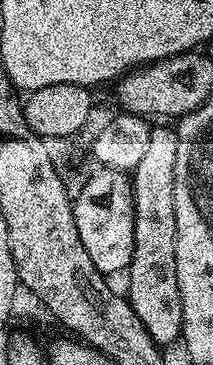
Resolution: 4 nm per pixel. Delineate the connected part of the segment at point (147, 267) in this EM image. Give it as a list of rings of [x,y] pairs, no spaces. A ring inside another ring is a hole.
[[[156,125],[149,136],[149,148],[145,148],[145,156],[141,156],[141,164],[133,171],[131,199],[135,209],[133,224],[133,256],[131,264],[125,271],[127,291],[125,297],[131,303],[133,312],[137,312],[137,320],[146,328],[149,336],[156,344],[171,342],[180,337],[183,329],[183,309],[179,296],[179,285],[175,276],[175,205],[173,204],[173,168],[177,164],[177,140],[174,129],[166,130]]]

